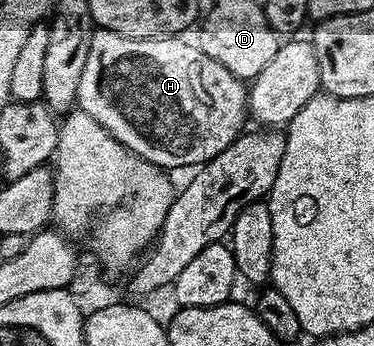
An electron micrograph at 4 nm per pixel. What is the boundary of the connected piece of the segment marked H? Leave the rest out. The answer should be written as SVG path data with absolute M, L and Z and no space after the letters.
M99 28L91 37L89 54L85 58L85 70L81 70L81 83L77 85L77 108L79 112L89 114L89 118L101 122L101 126L105 126L105 130L109 130L109 134L113 134L113 138L117 142L121 142L121 146L125 146L134 156L142 156L155 167L164 170L179 168L182 164L195 164L194 166L206 164L208 160L213 159L217 154L221 154L221 150L228 148L239 137L245 128L243 123L249 120L248 85L229 70L225 70L225 66L221 66L221 62L209 58L209 54L205 54L199 49L198 43L191 41L190 44L189 41L182 40L183 38L179 34L148 34L138 37L134 34L110 32L108 28Z

